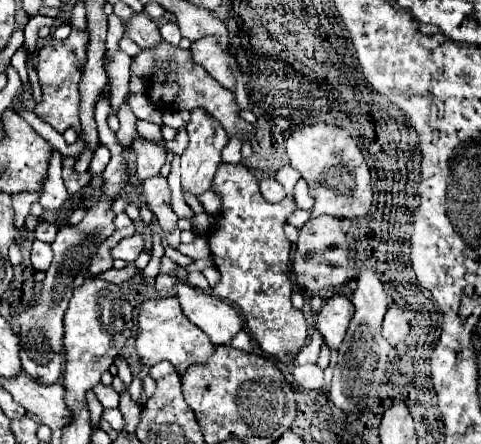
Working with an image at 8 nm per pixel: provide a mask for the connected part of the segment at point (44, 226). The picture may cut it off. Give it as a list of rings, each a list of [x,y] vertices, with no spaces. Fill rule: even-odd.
[[[39,220],[37,228],[35,228],[35,238],[37,238],[37,240],[51,244],[51,242],[55,240],[55,234],[57,234],[57,226],[55,226],[55,224],[45,222],[45,220]]]

